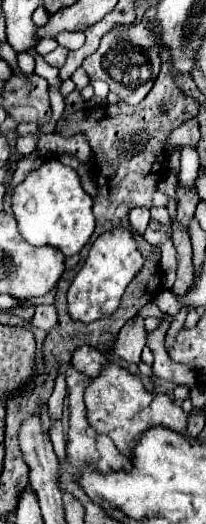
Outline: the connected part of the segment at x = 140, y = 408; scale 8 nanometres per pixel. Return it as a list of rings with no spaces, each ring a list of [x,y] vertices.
[[[111,363],[111,367],[103,371],[103,375],[93,379],[93,383],[85,391],[85,405],[87,405],[87,419],[91,427],[97,433],[109,435],[115,447],[125,457],[133,457],[133,447],[137,439],[149,427],[161,425],[169,429],[187,429],[187,413],[181,407],[173,405],[167,395],[149,393],[137,375],[125,371],[117,363]]]

